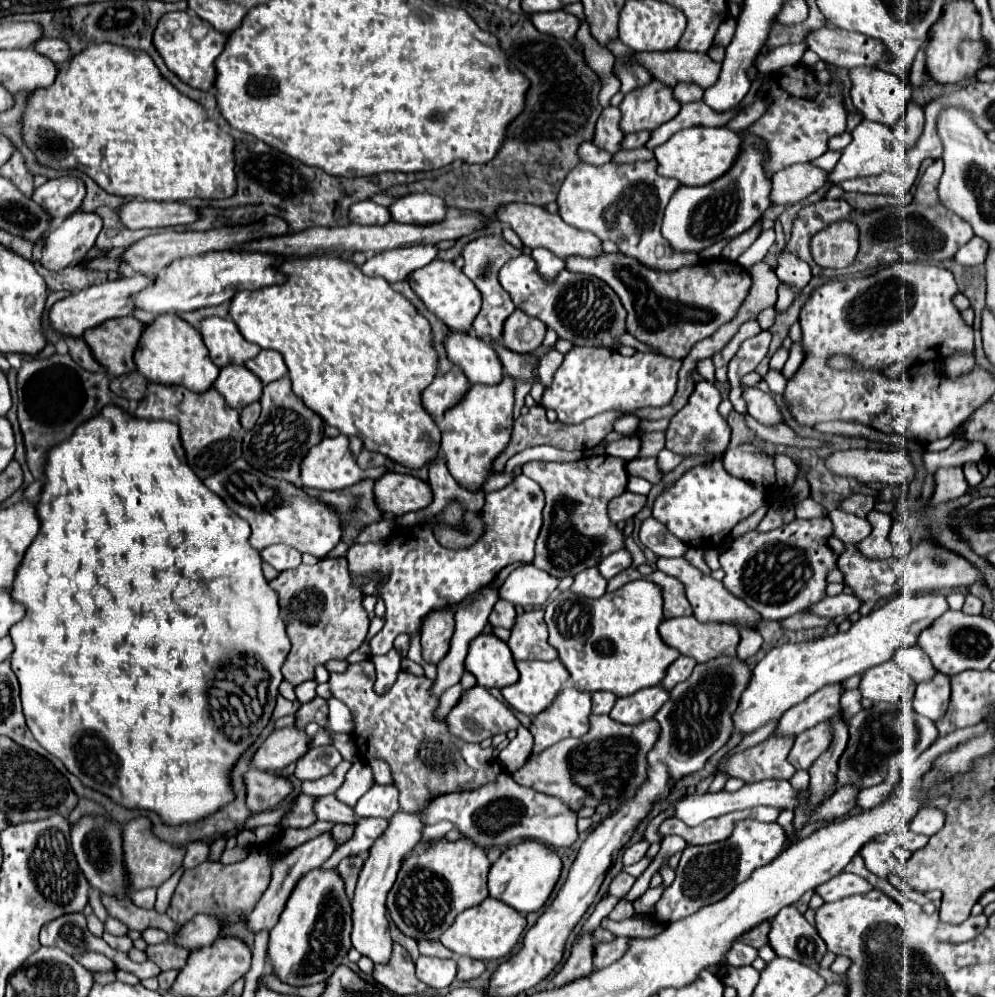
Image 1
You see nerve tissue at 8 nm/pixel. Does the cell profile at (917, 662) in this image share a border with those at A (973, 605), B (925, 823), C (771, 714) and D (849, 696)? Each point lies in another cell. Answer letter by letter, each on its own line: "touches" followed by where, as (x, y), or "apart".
A: apart
B: apart
C: touches (901, 647)
D: apart

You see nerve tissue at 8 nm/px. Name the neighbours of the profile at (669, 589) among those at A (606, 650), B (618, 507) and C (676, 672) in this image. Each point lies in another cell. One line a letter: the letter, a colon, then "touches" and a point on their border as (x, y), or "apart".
A: touches (662, 593)
B: apart
C: apart

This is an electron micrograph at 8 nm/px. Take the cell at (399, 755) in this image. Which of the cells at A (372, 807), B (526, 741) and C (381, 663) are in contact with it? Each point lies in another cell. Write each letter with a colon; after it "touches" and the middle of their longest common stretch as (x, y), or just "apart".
A: touches (398, 793)
B: touches (501, 764)
C: touches (376, 679)

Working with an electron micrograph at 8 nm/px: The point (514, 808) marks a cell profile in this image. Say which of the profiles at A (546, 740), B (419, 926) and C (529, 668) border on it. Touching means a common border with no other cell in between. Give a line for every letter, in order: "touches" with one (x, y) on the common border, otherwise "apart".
A: apart
B: touches (475, 843)
C: apart

